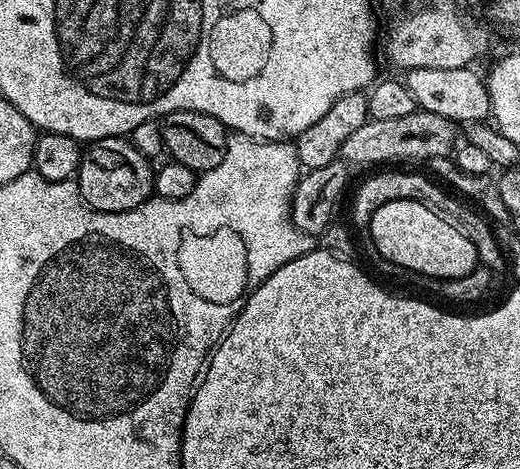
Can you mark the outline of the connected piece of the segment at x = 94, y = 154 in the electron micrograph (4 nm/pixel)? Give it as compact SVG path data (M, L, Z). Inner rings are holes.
M109 137L85 146L82 162L78 165L76 184L82 200L97 213L119 213L151 200L155 172L151 158L136 151L126 137Z

